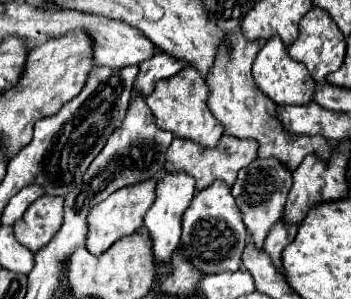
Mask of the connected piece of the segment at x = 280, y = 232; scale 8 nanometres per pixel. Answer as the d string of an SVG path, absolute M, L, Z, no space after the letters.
M279 219L279 225L275 225L275 229L271 229L271 233L267 235L267 241L265 241L263 249L269 253L273 265L279 271L281 271L281 253L295 239L297 229L299 229L297 225L287 225L283 219Z

